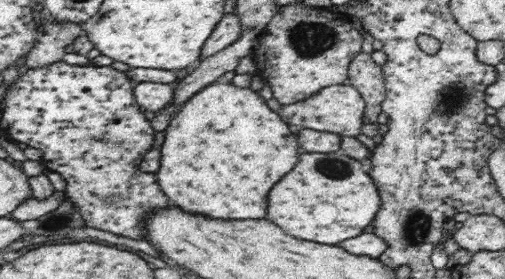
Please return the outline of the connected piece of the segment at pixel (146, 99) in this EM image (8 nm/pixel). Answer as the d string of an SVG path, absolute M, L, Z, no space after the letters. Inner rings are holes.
M142 82L134 84L135 100L155 115L165 113L166 108L172 103L174 85Z

